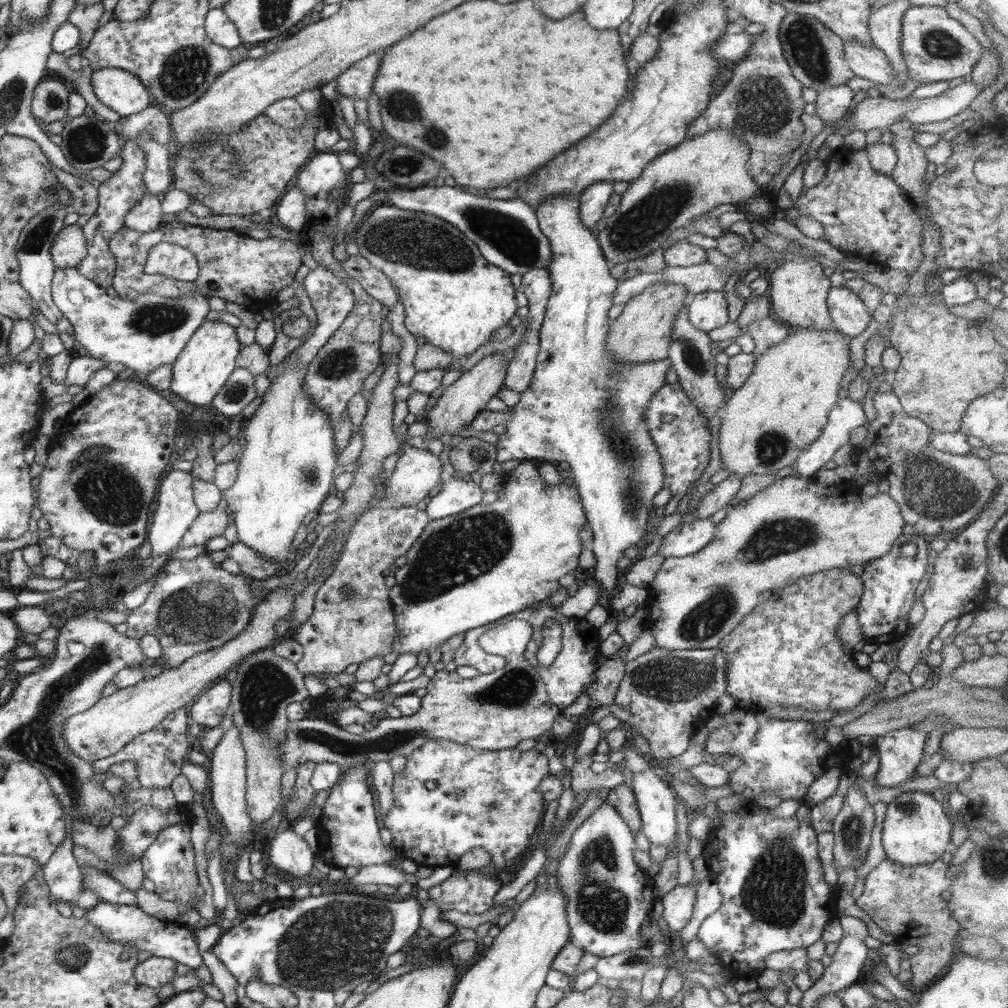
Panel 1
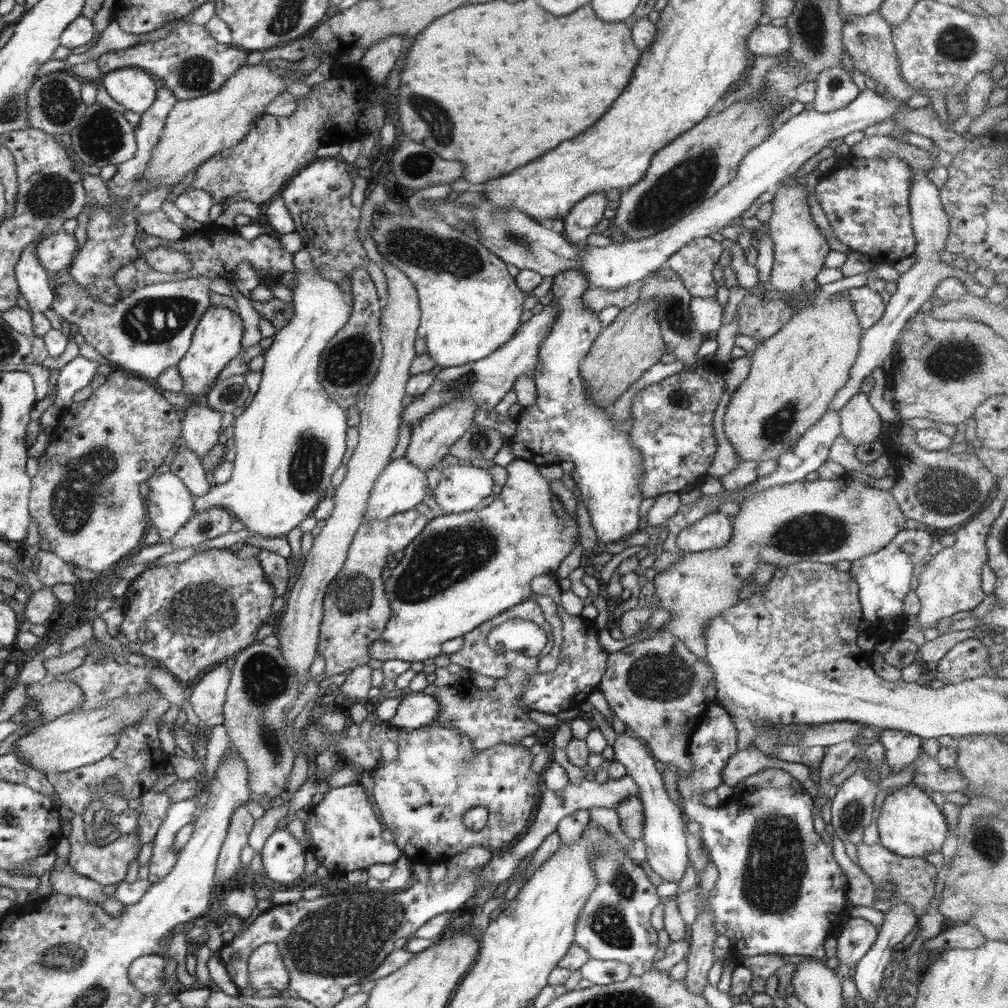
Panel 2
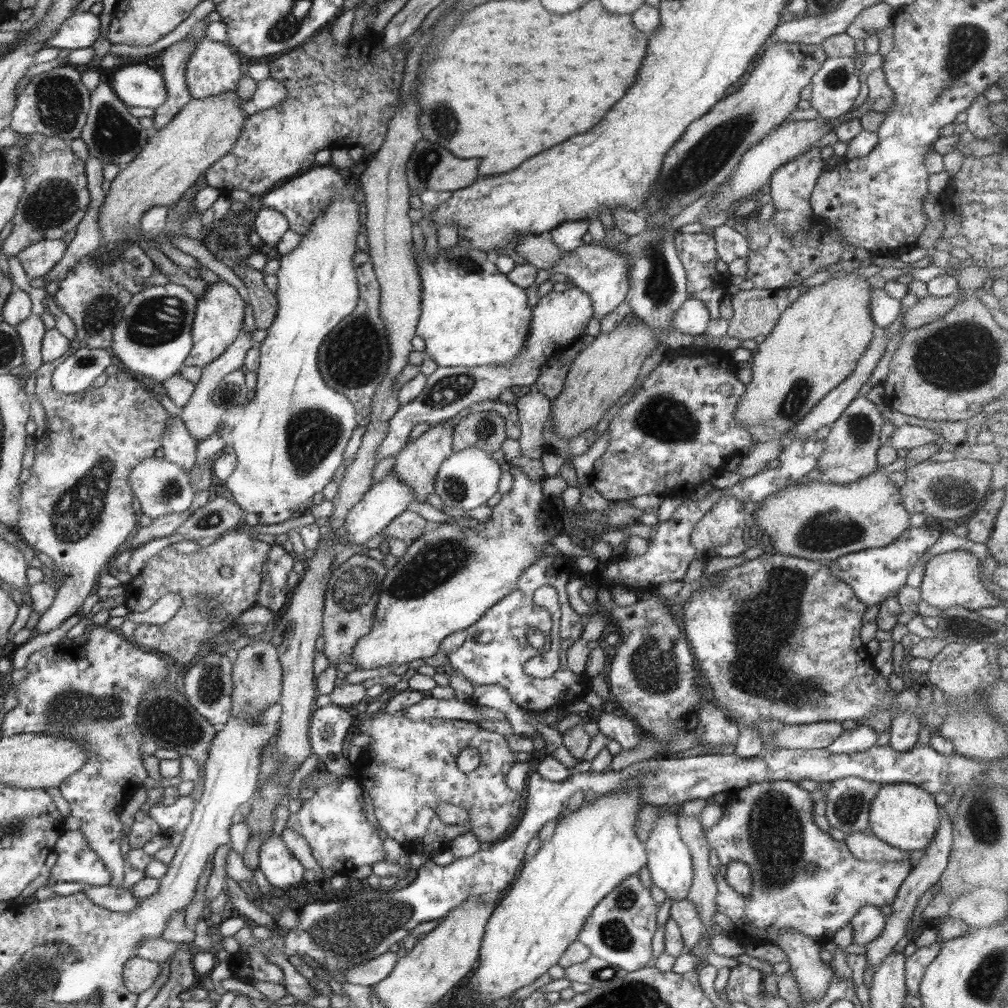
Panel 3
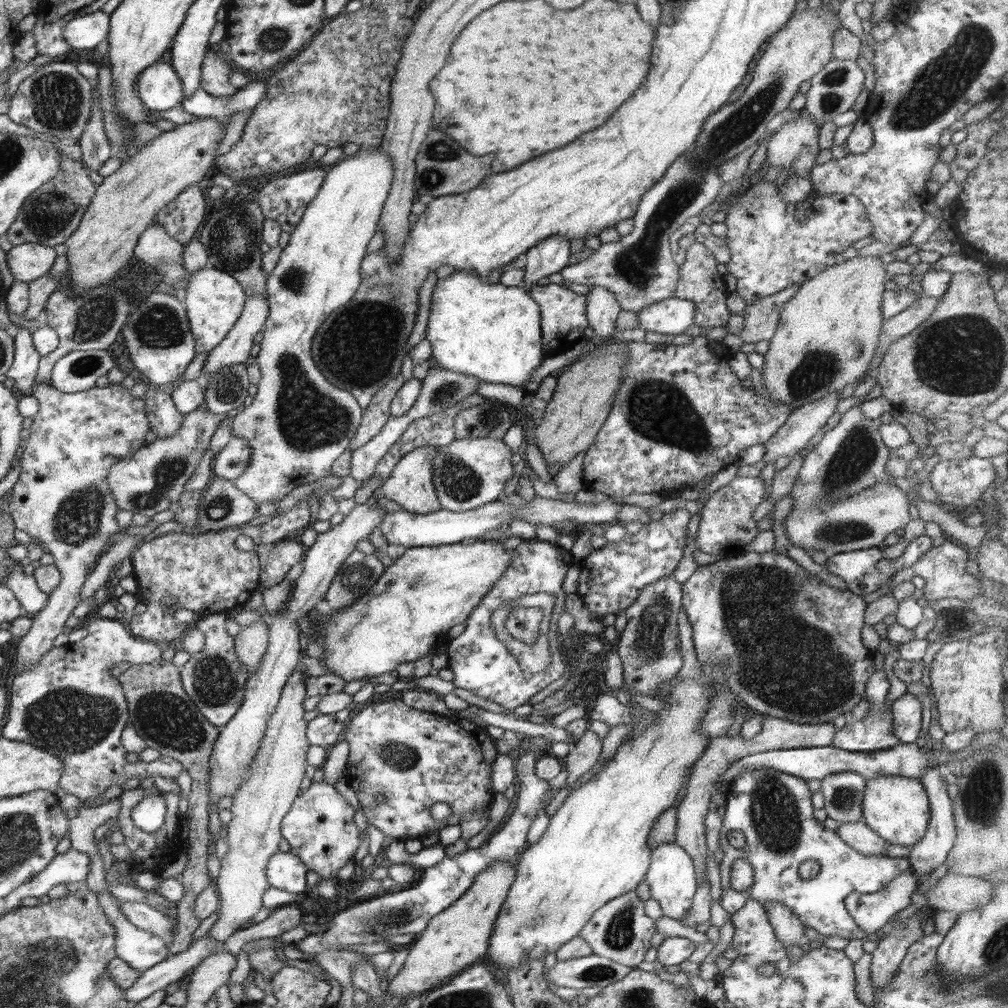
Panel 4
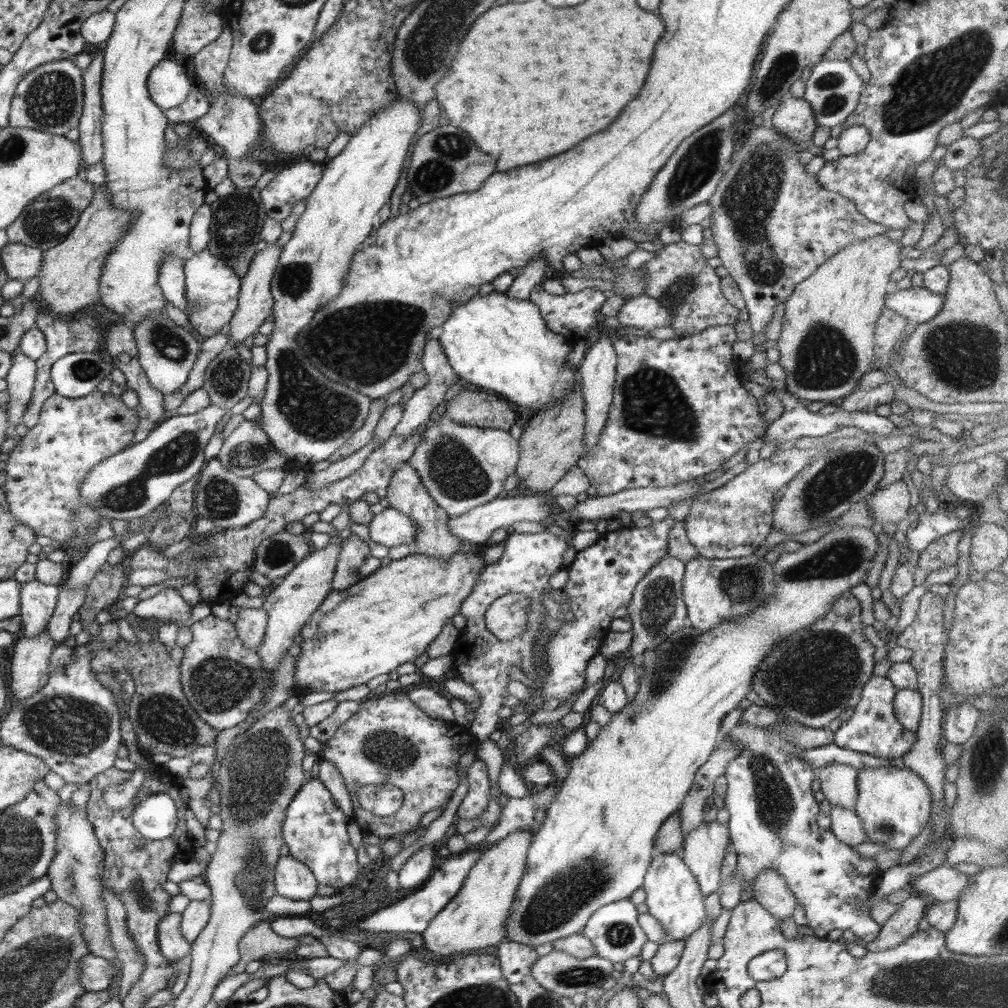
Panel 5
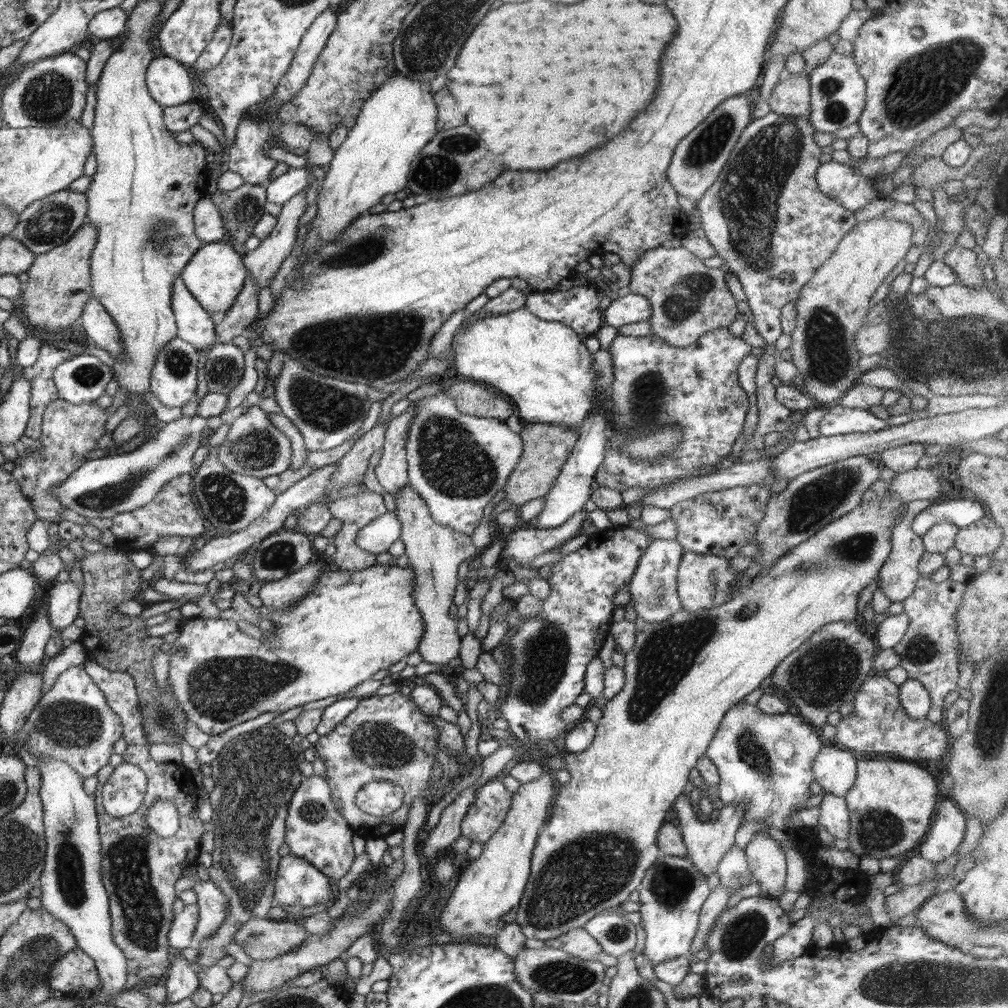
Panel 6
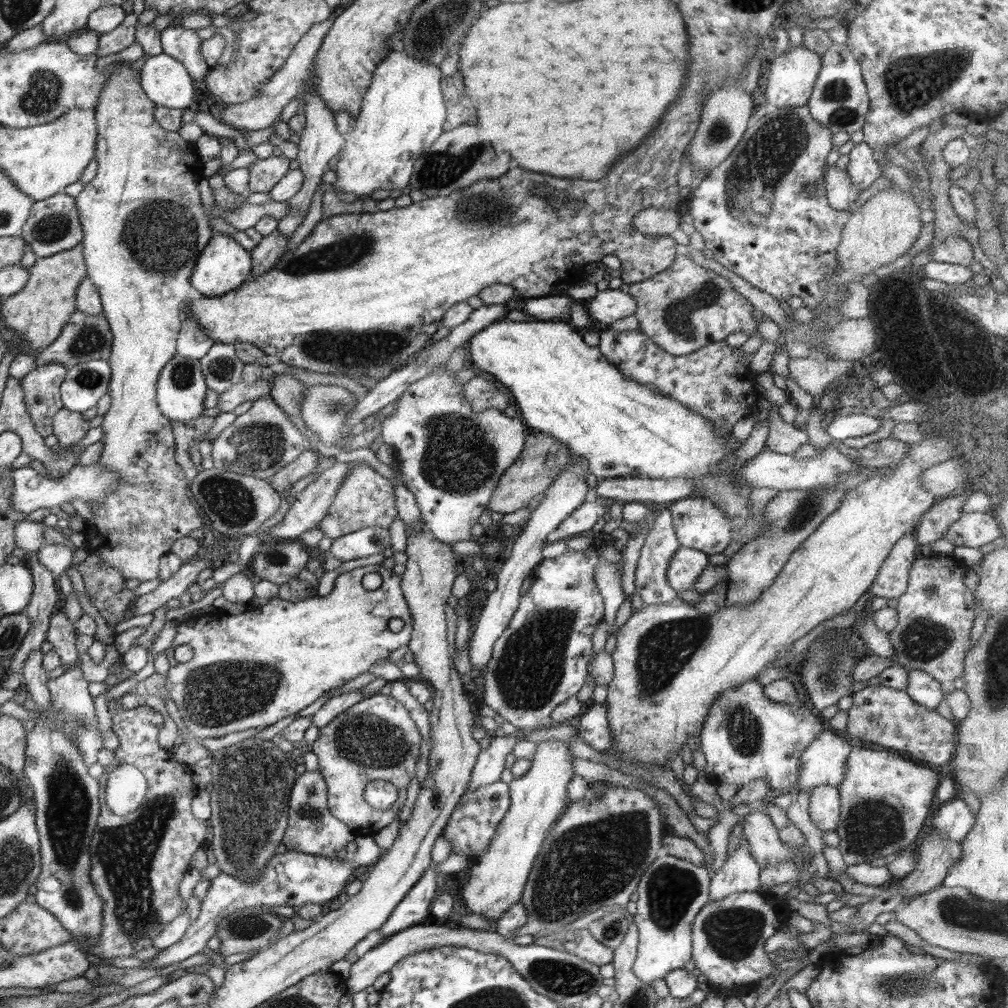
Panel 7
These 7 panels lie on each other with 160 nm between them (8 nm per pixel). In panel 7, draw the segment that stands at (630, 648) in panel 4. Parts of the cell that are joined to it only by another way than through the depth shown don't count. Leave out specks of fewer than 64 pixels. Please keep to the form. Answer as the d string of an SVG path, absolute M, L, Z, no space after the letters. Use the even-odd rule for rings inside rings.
M669 510L656 512L656 520L650 526L650 531L640 553L638 567L636 568L636 593L644 602L644 605L674 604L678 603L677 593L670 587L666 580L668 563L674 557L674 553L681 547L677 534L673 527L672 515Z

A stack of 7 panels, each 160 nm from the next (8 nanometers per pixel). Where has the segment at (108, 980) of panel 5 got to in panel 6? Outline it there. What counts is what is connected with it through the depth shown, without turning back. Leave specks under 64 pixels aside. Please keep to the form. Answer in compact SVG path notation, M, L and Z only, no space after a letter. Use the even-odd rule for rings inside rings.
M75 948L55 962L47 978L53 990L77 992L77 990L97 990L101 984L96 961L81 948Z

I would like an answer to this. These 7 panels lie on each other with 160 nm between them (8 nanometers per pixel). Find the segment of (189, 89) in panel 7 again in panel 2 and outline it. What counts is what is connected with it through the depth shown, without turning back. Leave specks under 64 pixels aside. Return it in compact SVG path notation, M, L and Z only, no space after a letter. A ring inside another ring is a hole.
M123 68L103 76L102 86L118 104L142 115L157 99L158 88L152 75L142 68Z

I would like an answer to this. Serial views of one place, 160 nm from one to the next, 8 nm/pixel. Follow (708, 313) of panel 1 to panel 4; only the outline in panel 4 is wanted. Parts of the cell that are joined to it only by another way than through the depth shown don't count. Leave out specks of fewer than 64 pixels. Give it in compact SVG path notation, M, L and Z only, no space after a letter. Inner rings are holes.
M678 297L659 300L637 312L639 328L660 334L684 334L695 324L695 302Z

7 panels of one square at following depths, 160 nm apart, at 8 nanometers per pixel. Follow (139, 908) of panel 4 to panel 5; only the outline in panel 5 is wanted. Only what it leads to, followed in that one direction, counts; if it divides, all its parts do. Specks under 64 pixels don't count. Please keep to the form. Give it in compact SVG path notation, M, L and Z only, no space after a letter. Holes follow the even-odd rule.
M169 912L166 916L162 916L160 923L157 924L161 952L175 967L188 952L191 952L191 943L184 938L180 930L181 920L182 913Z

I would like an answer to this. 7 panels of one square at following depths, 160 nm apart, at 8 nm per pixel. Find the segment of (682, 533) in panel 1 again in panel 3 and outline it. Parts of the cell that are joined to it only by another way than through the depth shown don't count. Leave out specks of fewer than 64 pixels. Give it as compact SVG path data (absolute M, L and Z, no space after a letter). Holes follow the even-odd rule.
M725 494L711 509L693 526L690 542L697 551L697 555L706 558L738 557L747 549L746 520L748 514L744 512L741 500Z

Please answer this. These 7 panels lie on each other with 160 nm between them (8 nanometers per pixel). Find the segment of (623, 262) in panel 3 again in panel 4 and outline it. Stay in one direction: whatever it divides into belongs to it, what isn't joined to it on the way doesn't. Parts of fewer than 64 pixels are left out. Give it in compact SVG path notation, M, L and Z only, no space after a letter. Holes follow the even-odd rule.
M590 285L586 297L586 316L596 334L594 345L612 341L616 318L622 310L615 294L606 287Z

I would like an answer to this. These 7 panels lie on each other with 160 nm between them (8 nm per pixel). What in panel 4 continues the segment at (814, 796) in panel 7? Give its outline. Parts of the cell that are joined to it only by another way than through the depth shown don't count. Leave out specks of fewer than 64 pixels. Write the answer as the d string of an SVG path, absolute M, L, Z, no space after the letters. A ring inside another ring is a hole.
M863 820L840 824L837 834L846 844L854 848L854 851L863 856L881 856L888 849L888 843Z

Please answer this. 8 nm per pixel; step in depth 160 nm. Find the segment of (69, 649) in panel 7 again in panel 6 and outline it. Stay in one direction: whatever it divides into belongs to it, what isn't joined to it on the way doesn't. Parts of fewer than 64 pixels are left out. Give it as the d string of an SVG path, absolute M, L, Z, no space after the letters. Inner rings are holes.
M57 582L47 592L48 620L54 632L62 632L79 617L81 587L74 582Z

